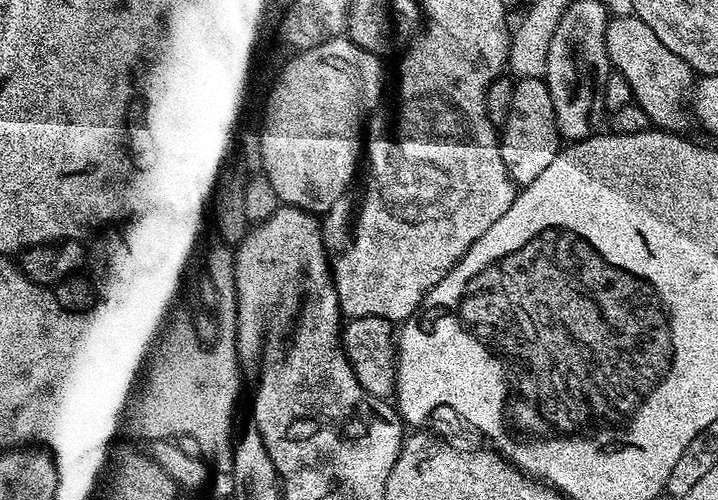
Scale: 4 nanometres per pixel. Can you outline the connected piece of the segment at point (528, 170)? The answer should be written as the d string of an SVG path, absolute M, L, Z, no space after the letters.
M519 79L513 85L511 113L502 128L500 157L506 166L507 174L518 186L534 182L557 156L562 138L557 130L553 98L547 81L538 79Z

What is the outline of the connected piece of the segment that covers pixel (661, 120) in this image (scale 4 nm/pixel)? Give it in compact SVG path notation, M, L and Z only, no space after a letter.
M635 14L609 19L606 30L606 54L609 65L630 82L633 101L638 106L642 106L642 110L646 110L646 114L652 119L653 125L660 130L667 130L673 134L679 133L680 127L684 124L684 108L686 112L686 105L689 103L690 93L694 88L694 73L691 66L682 58L678 58L677 54L674 54L654 34L653 30L650 30L646 22Z

